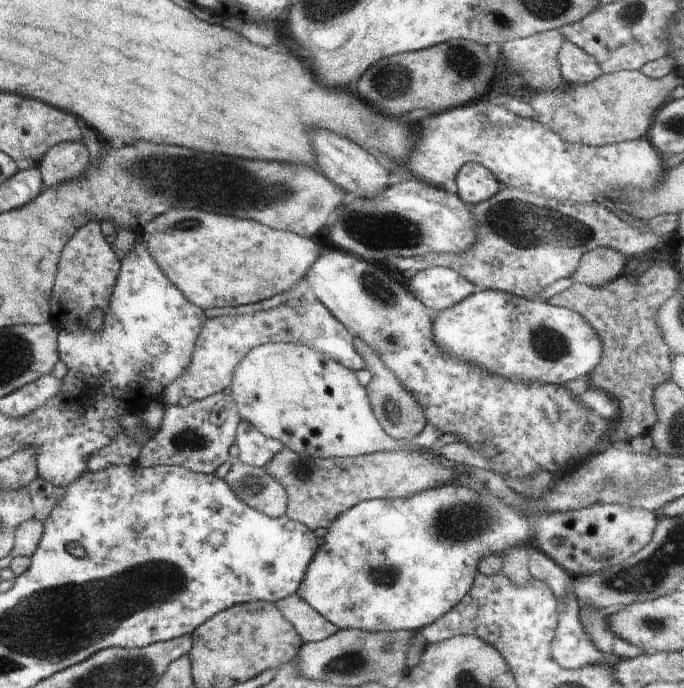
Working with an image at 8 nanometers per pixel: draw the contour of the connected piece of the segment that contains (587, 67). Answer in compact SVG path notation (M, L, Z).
M568 40L560 45L557 57L561 75L569 86L588 84L604 74L594 57Z

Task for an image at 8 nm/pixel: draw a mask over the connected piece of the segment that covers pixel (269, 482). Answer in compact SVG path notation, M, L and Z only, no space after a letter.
M234 463L223 479L245 505L271 517L285 514L287 492L265 467Z

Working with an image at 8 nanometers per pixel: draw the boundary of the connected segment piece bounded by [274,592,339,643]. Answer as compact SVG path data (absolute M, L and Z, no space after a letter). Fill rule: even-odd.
M297 592L274 604L294 625L304 643L324 640L339 629L321 614L318 614L307 602L304 602Z

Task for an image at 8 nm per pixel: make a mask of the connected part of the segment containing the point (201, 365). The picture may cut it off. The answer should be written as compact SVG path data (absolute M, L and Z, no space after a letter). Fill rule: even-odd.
M318 300L282 303L272 310L252 315L234 314L207 319L196 339L190 366L180 379L165 388L162 399L170 405L178 405L182 396L199 401L213 393L222 393L231 385L236 365L250 350L264 343L298 343L341 362L353 371L362 370L365 362L355 349L353 337L354 334Z

